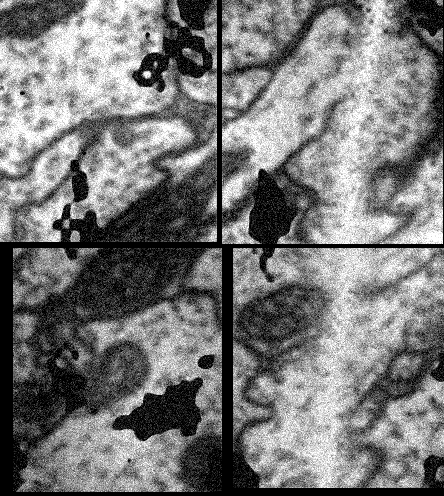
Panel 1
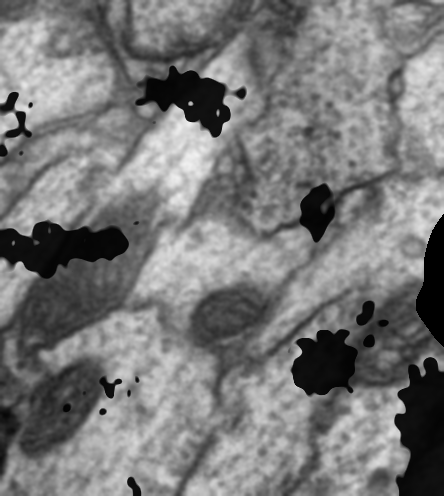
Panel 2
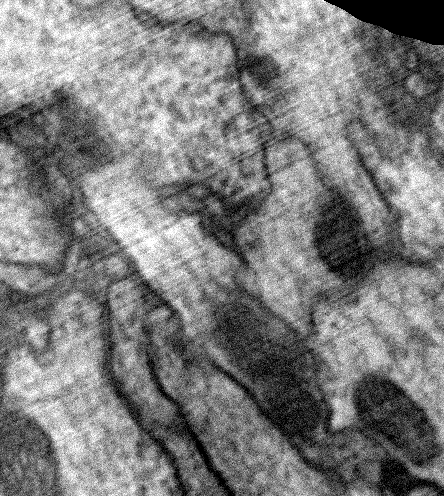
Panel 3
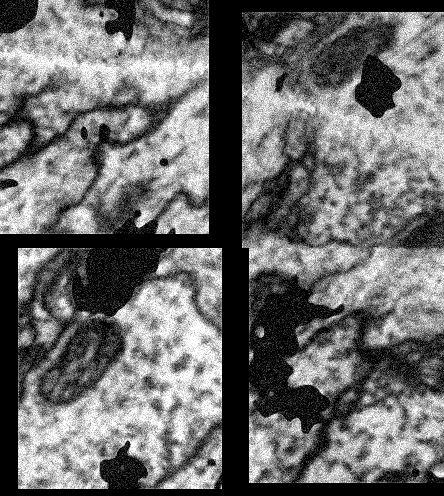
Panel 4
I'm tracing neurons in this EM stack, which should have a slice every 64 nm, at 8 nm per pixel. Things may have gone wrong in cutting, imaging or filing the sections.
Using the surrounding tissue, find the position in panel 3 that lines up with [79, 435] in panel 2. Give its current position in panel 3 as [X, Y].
[422, 403]

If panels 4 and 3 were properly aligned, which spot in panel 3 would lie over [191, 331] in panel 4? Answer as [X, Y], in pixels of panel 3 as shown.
[371, 312]

